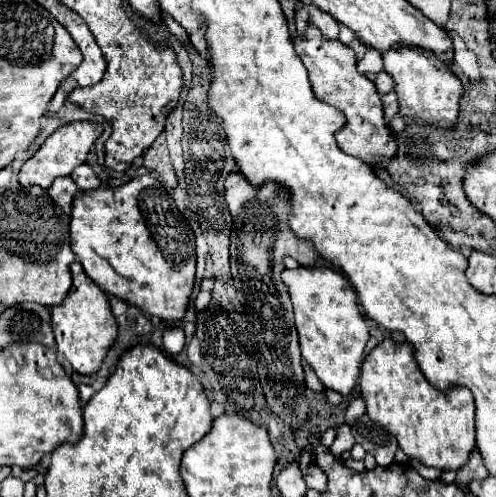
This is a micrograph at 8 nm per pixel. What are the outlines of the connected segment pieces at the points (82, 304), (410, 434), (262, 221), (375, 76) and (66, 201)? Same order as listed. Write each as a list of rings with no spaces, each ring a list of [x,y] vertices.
[[[75,261],[69,265],[73,273],[73,287],[69,289],[61,305],[51,307],[51,327],[57,343],[57,353],[61,359],[71,363],[77,373],[93,375],[99,371],[103,357],[117,337],[117,323],[111,315],[107,295],[87,277],[83,267]]]
[[[385,339],[379,343],[369,357],[363,361],[361,367],[361,395],[367,405],[367,415],[375,421],[379,421],[399,443],[399,449],[419,463],[427,467],[435,467],[439,471],[459,471],[469,461],[469,455],[477,447],[475,443],[475,403],[473,395],[465,387],[455,387],[449,391],[437,391],[433,385],[427,383],[423,373],[419,371],[419,365],[413,357],[413,349],[409,343],[393,343],[391,339]]]
[[[231,173],[225,181],[225,201],[233,215],[233,231],[231,231],[231,275],[239,293],[239,299],[245,309],[259,309],[259,303],[287,303],[289,293],[281,281],[283,257],[291,253],[307,253],[307,259],[319,261],[319,255],[307,245],[307,241],[299,241],[295,233],[291,233],[287,225],[287,209],[291,207],[287,201],[287,191],[277,185],[265,185],[263,189],[255,189],[247,185],[245,177],[239,173]]]
[[[381,71],[381,73],[371,73],[369,79],[375,83],[375,87],[377,87],[377,91],[379,91],[381,95],[393,91],[393,79],[391,79],[385,71]]]
[[[63,177],[59,181],[53,181],[51,185],[51,199],[63,209],[63,213],[71,213],[71,203],[77,195],[77,185],[71,177]]]

